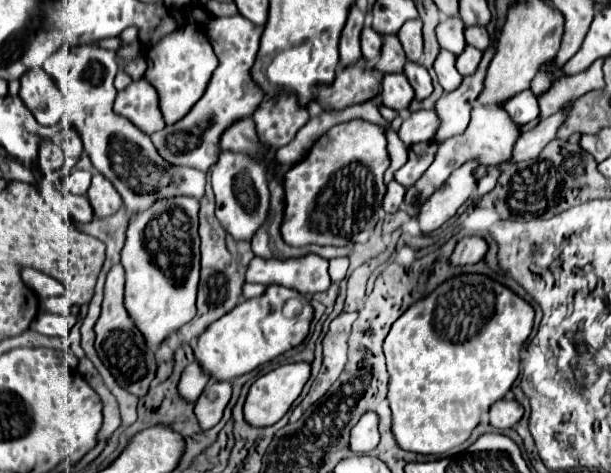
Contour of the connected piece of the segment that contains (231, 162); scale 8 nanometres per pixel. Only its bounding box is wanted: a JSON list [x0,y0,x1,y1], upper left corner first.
[211,150,269,240]

